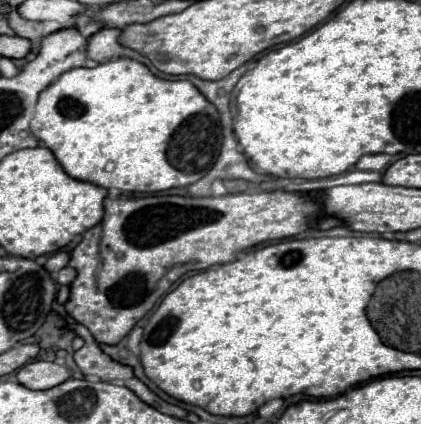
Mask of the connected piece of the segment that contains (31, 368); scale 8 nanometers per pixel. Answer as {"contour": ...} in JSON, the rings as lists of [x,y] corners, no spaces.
{"contour":[[[30,362],[16,374],[18,382],[30,390],[50,390],[70,380],[70,370],[56,362]]]}

